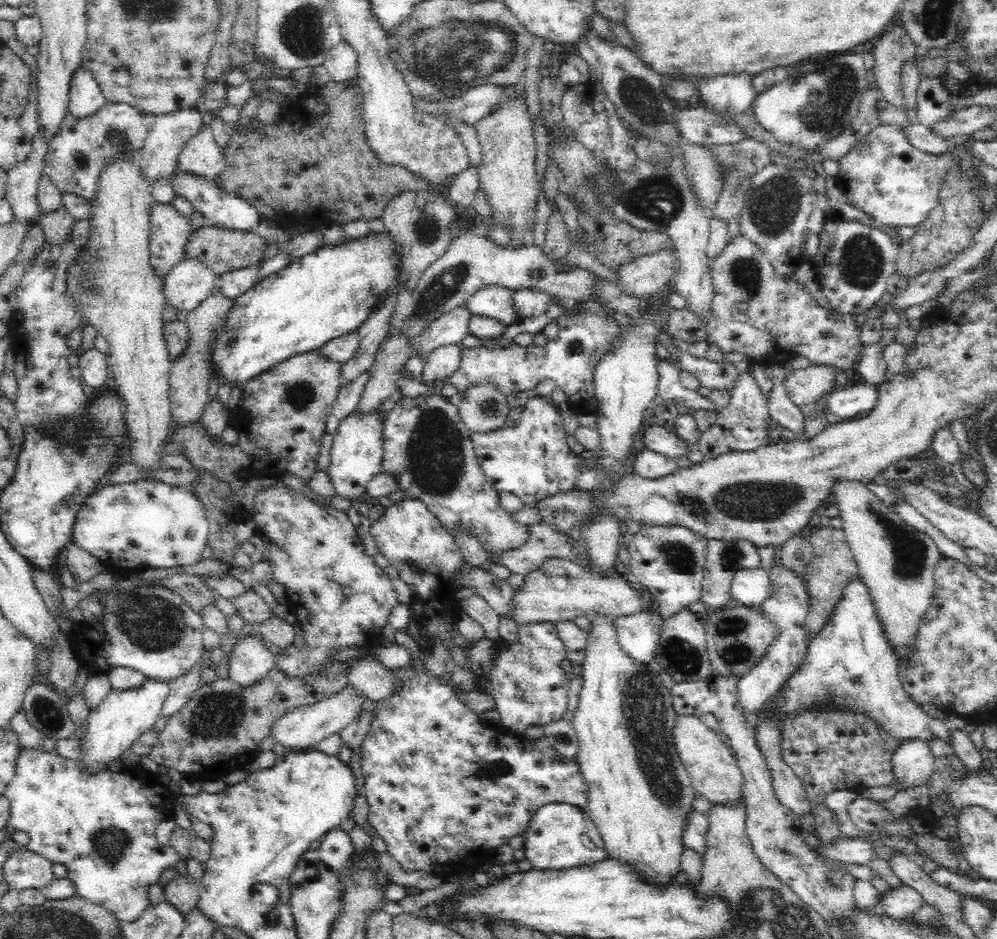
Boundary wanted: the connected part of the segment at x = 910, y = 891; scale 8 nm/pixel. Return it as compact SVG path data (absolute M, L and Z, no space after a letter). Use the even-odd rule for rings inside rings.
M907 884L889 890L880 898L880 902L886 914L902 920L914 918L916 910L925 903L920 892Z

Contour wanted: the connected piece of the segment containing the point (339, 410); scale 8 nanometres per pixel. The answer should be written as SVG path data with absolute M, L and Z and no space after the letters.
M364 371L356 380L344 384L338 391L332 410L327 416L325 434L333 439L338 432L340 422L355 412L355 406L363 391L363 384L368 380L369 374Z

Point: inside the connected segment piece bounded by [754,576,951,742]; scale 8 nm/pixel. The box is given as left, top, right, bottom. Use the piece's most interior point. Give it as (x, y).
(850, 662)

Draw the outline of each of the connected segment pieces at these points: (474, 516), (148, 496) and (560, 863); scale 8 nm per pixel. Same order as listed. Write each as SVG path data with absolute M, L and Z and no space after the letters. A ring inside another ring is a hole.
M439 393L406 397L395 404L382 421L382 473L390 475L398 483L397 490L424 503L438 520L442 531L454 540L459 533L476 539L482 550L489 554L489 562L492 564L500 564L496 560L502 554L508 550L522 549L530 541L530 526L519 522L516 515L502 505L496 488L486 481L469 430L462 422L456 405Z
M122 482L117 486L96 489L77 512L73 526L72 543L91 554L107 570L138 575L148 568L192 566L202 558L207 546L209 527L204 519L204 509L184 488L157 482Z
M549 804L538 810L528 830L525 831L525 858L538 870L562 870L607 859L605 842L598 832L594 821L582 809L568 804ZM582 836L587 836L594 844L590 849Z

